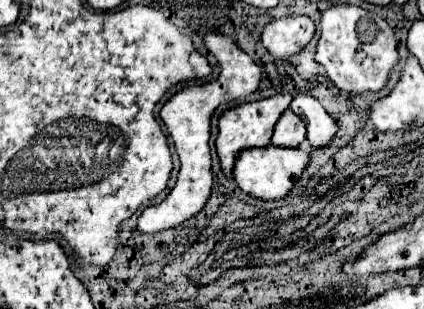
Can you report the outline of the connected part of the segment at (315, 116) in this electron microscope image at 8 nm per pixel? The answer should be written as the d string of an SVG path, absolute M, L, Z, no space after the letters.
M298 94L294 96L290 108L294 114L298 114L304 124L306 124L306 140L312 148L312 152L328 148L338 132L338 124L332 120L332 116L322 108L322 104L308 96L308 94Z

